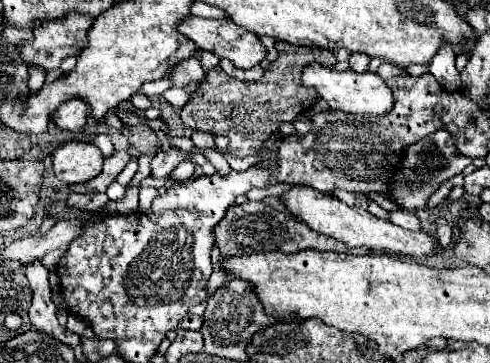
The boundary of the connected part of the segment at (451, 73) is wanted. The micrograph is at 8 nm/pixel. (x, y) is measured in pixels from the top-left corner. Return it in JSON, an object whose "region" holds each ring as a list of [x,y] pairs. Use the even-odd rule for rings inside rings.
{"region":[[[446,42],[444,46],[440,46],[440,52],[430,62],[430,72],[434,74],[434,78],[444,88],[450,88],[450,92],[460,90],[460,74],[454,66],[454,58],[456,58],[456,54],[450,48],[450,44]]]}

